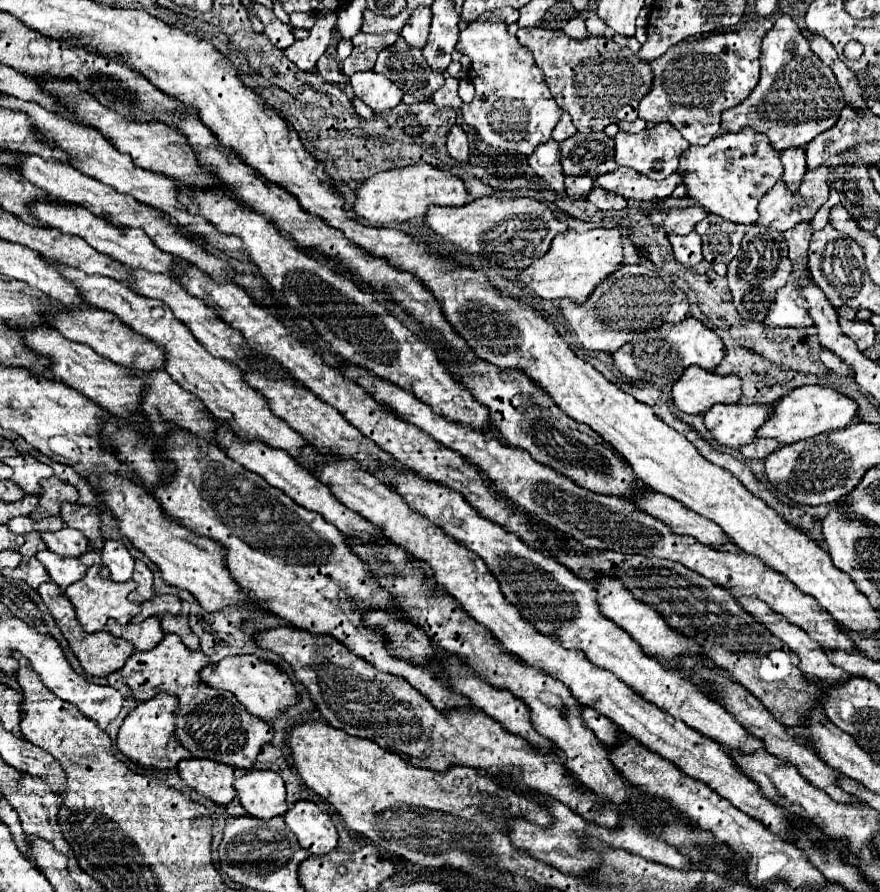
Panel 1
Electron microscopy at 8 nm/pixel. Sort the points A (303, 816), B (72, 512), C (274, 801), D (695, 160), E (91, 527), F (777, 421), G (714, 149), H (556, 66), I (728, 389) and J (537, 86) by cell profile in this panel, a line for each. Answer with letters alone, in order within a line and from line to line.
A
B E
C
D G
F
H
I
J

